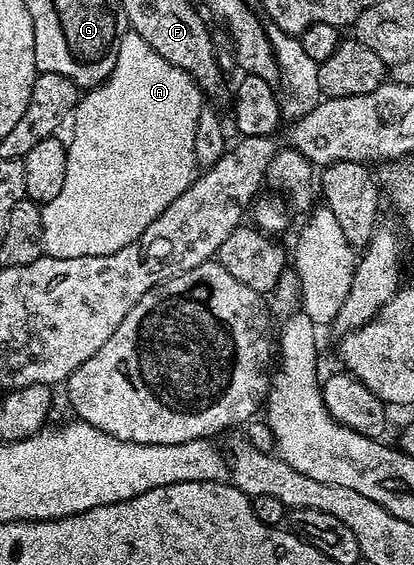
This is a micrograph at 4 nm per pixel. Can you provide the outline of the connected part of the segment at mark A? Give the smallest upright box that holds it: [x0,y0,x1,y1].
[42,32,203,259]

